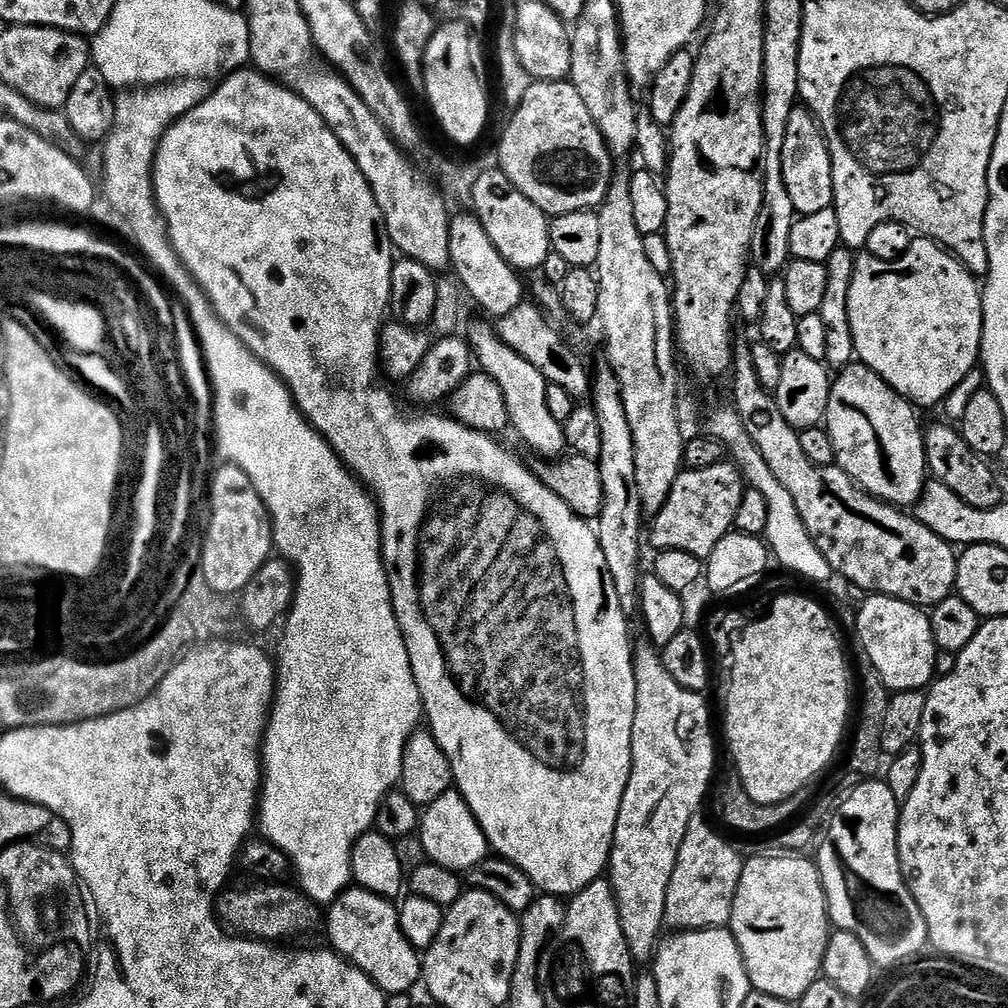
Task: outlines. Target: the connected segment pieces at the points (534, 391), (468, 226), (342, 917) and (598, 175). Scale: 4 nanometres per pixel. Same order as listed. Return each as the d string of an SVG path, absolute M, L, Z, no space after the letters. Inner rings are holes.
M474 321L468 328L466 339L479 371L490 374L490 378L494 378L494 382L501 387L511 431L516 431L538 455L544 456L540 458L563 457L566 452L564 425L554 418L554 414L550 414L546 406L546 390L549 383L543 374L534 370L534 366L530 366L530 362L522 358L522 354L510 350L510 346L503 344L491 323Z
M475 214L467 215L453 215L448 222L451 267L456 268L455 275L462 285L463 291L467 295L469 292L476 299L478 307L485 308L492 318L510 314L510 310L514 310L520 305L525 297L520 282L516 278L517 269L509 266L502 258L502 254L498 254L494 242L490 242L480 219Z
M349 886L337 900L332 901L326 912L326 924L327 920L328 936L332 939L331 947L349 964L353 964L355 968L361 968L385 994L408 994L413 991L411 988L415 984L421 983L421 953L402 934L397 905L389 897L367 892L365 888L359 886Z
M567 79L556 81L537 80L532 82L529 89L526 90L525 97L522 102L511 113L512 121L504 128L504 137L500 140L500 156L498 155L498 167L501 172L506 174L506 178L510 178L510 182L522 194L526 194L526 198L530 198L530 202L534 202L534 206L538 206L550 218L561 216L562 214L570 214L571 212L586 212L589 210L599 209L607 196L608 187L611 184L614 173L614 155L611 149L608 148L607 142L603 138L603 134L599 132L598 126L590 116L589 110L586 110L586 105L582 102L581 95L575 89L572 83Z

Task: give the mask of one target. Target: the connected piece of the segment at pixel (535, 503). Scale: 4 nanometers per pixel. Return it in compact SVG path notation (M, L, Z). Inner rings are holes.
M241 70L234 72L231 76L219 81L215 85L214 91L197 108L190 110L185 116L181 116L180 119L172 121L172 125L165 130L163 138L161 138L159 144L156 146L156 158L152 161L152 189L156 192L156 205L160 208L160 214L164 218L164 223L168 225L168 238L172 243L172 249L180 256L180 260L184 263L184 268L192 275L197 286L204 291L209 303L212 304L212 311L215 312L218 319L263 364L267 364L279 376L280 381L287 386L288 392L292 396L293 404L300 409L304 419L327 440L328 445L340 457L344 467L352 473L353 477L365 489L370 490L371 495L374 497L380 513L380 543L384 554L384 567L388 570L388 584L392 588L392 605L396 608L397 617L403 618L405 621L407 621L406 619L421 620L422 623L429 624L432 627L433 634L436 635L437 642L440 643L441 650L444 651L444 669L441 672L423 672L423 670L420 670L416 674L420 700L424 703L426 724L429 724L427 727L430 729L432 737L443 750L448 759L449 766L452 768L455 791L459 792L464 797L464 801L470 806L474 818L480 823L480 829L484 832L484 837L488 839L491 851L497 857L510 861L511 864L518 866L524 871L532 879L533 884L536 885L541 893L549 896L571 898L586 886L593 884L595 880L601 879L609 867L612 859L612 843L616 837L616 827L618 826L618 814L622 806L622 794L626 794L626 786L630 782L630 774L632 773L632 735L634 734L634 714L636 713L636 679L634 678L634 662L632 661L634 639L632 640L631 634L628 633L630 620L629 617L624 615L622 606L618 602L618 590L614 590L614 578L610 578L610 570L606 566L606 554L602 554L602 546L600 545L600 537L597 529L589 521L583 520L581 516L575 516L570 510L570 506L566 506L566 502L562 502L562 498L558 494L551 492L536 477L536 473L531 467L528 469L518 457L507 452L496 441L499 439L493 438L487 432L479 432L473 428L466 427L465 424L459 424L457 420L452 419L451 415L448 414L435 416L432 413L435 411L432 410L421 411L424 412L421 416L416 412L403 412L400 409L399 402L382 385L376 384L376 375L379 377L382 372L378 359L380 334L382 331L380 325L380 307L383 304L385 307L386 298L391 297L392 294L392 266L394 263L392 242L382 235L385 231L384 211L378 206L376 196L372 192L372 187L366 182L362 170L358 170L358 162L354 162L354 158L344 149L342 142L338 142L338 138L329 130L326 121L298 93L292 92L284 87L283 84L273 80L271 76L264 75L259 70L248 71Z

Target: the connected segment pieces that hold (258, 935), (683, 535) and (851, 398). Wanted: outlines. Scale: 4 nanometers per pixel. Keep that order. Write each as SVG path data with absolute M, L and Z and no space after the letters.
M264 882L256 887L260 888L240 888L237 892L224 890L217 896L215 913L225 929L245 938L280 942L283 936L308 932L319 920L321 923L321 909L299 887L287 888L284 882Z
M732 462L681 471L662 510L657 516L651 517L654 549L680 550L701 558L708 557L720 539L733 531L735 516L745 491L746 481Z
M853 362L835 373L826 431L836 451L836 464L869 496L885 504L912 506L924 492L924 432L916 415L917 409L866 365Z

